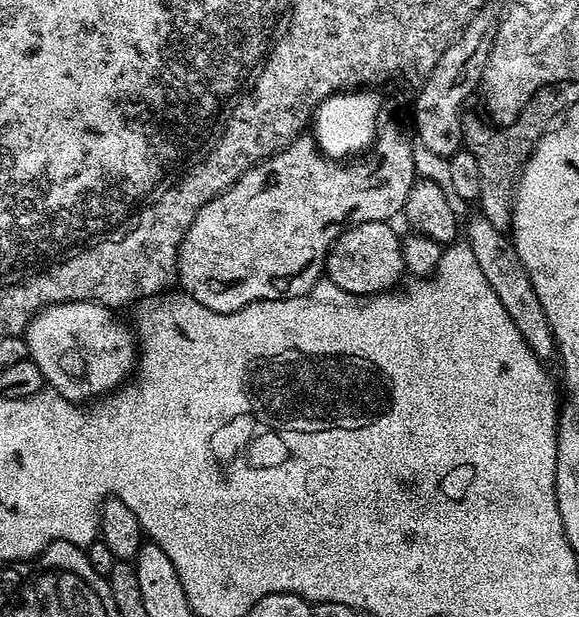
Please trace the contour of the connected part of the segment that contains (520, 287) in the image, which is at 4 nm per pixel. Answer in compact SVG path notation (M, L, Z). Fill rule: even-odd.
M474 213L469 219L469 224L464 224L463 235L466 235L467 246L471 253L475 253L475 261L479 261L479 269L483 269L483 277L487 277L487 285L495 289L495 297L507 309L511 321L515 321L515 327L522 337L527 341L529 348L537 354L542 361L554 358L557 343L553 339L553 330L547 321L547 313L543 313L543 305L539 305L539 297L531 285L531 277L519 261L519 253L515 253L512 242L503 236L502 228L491 225L487 217L480 213Z

